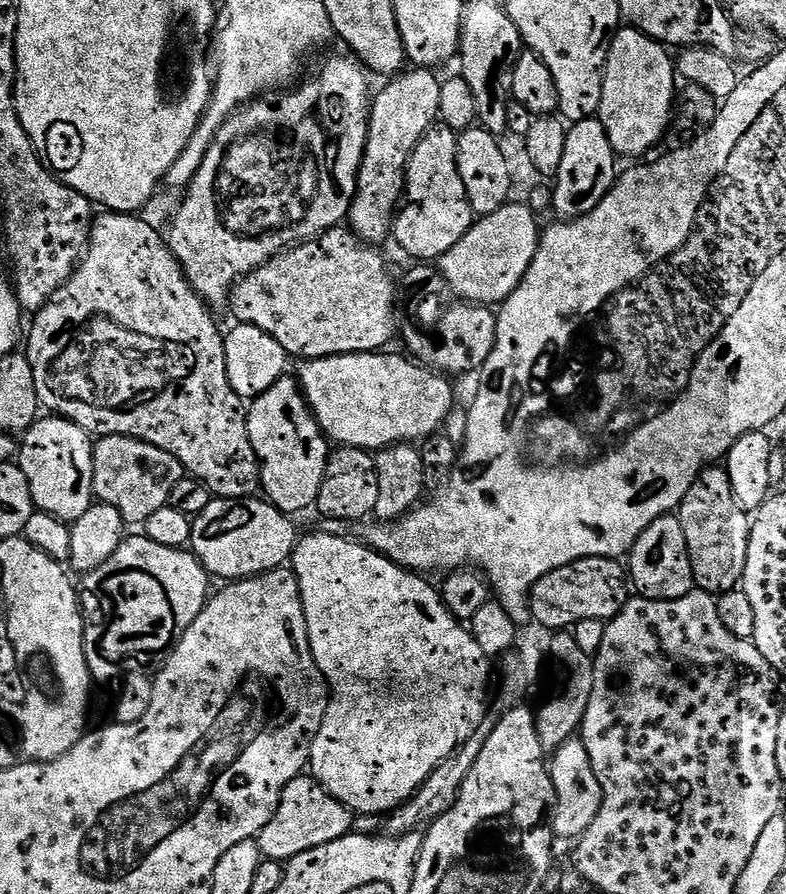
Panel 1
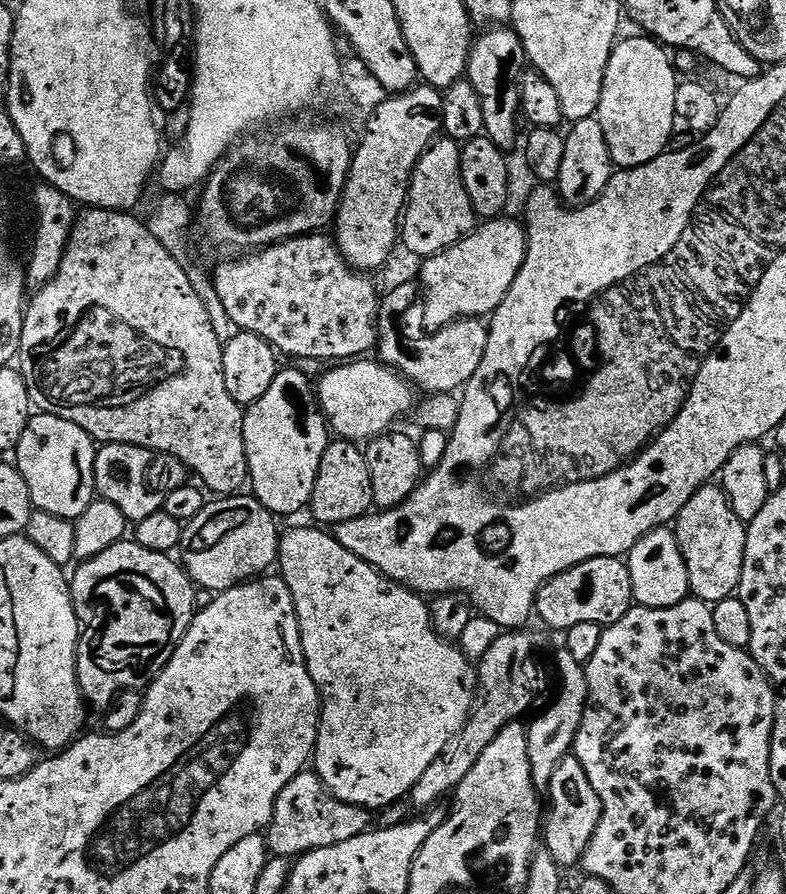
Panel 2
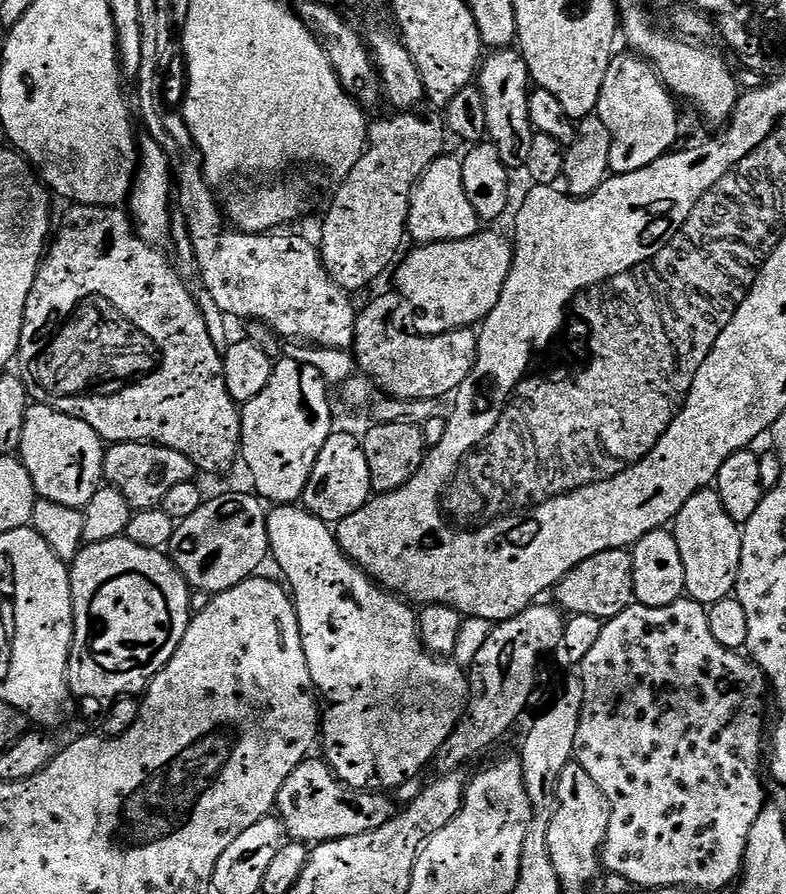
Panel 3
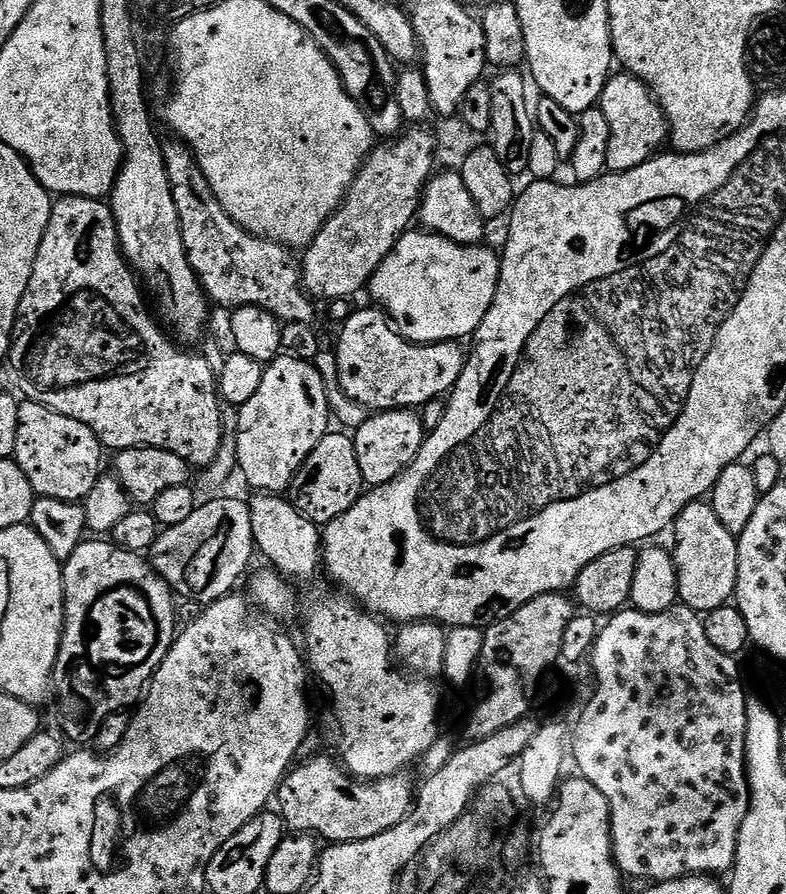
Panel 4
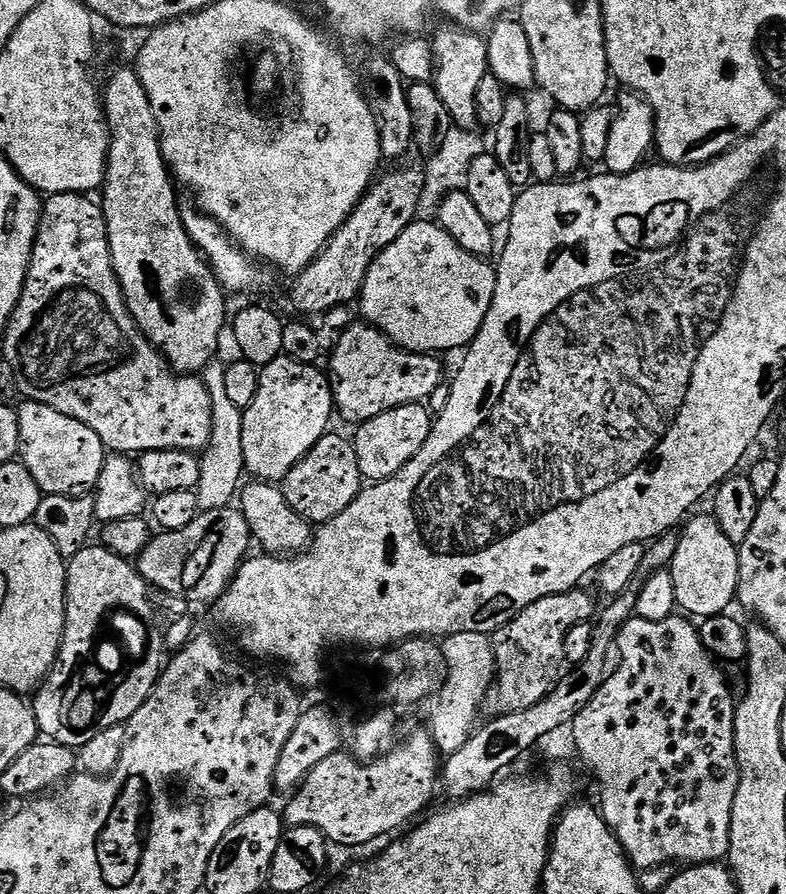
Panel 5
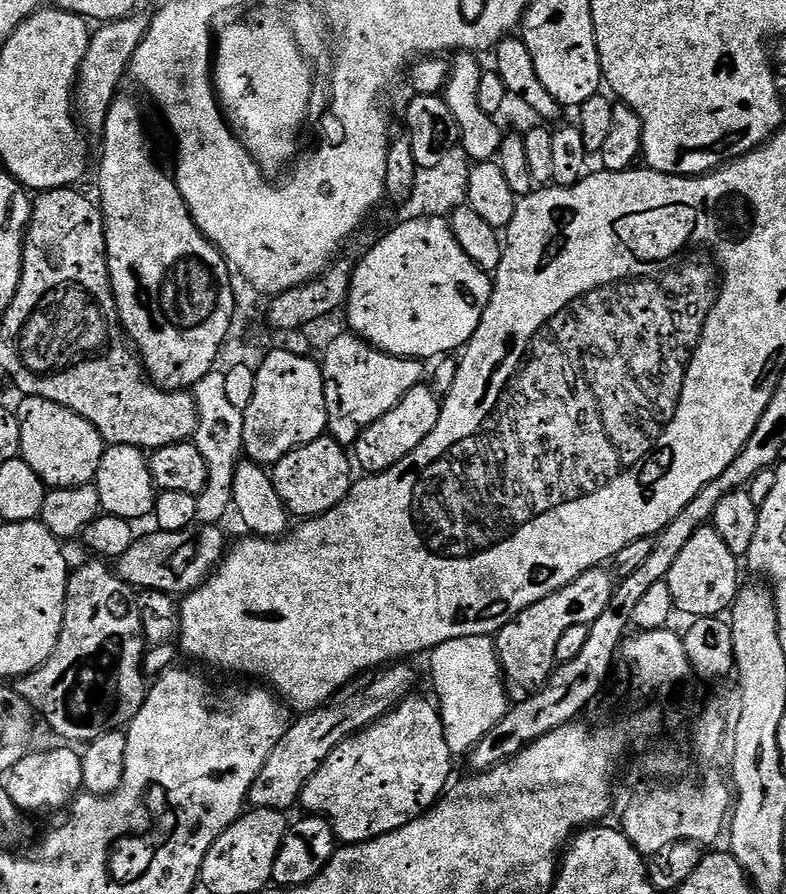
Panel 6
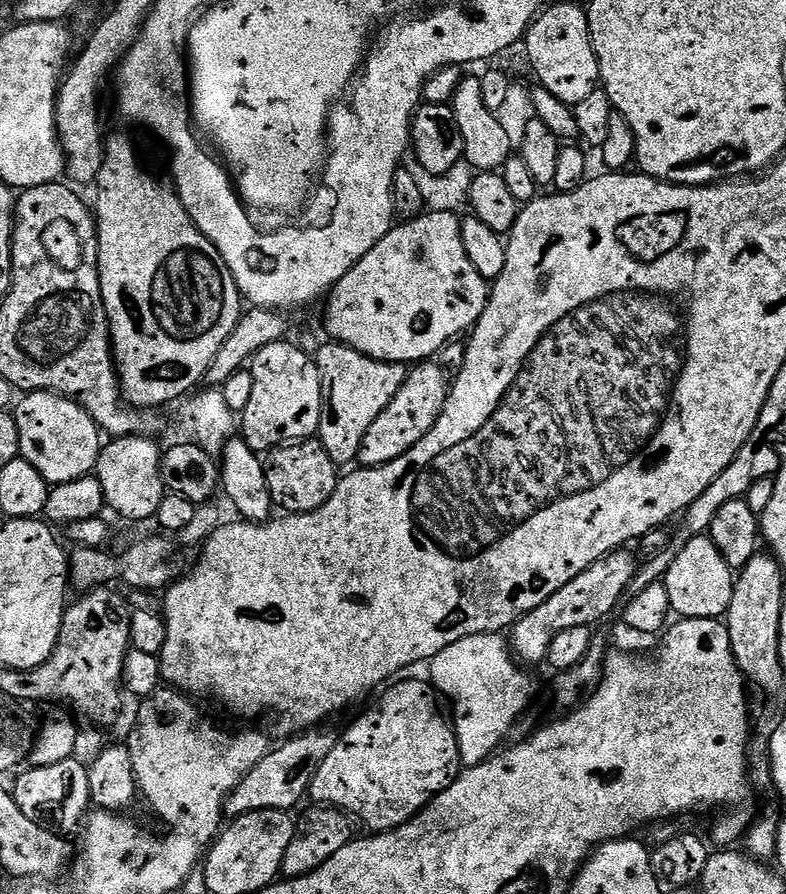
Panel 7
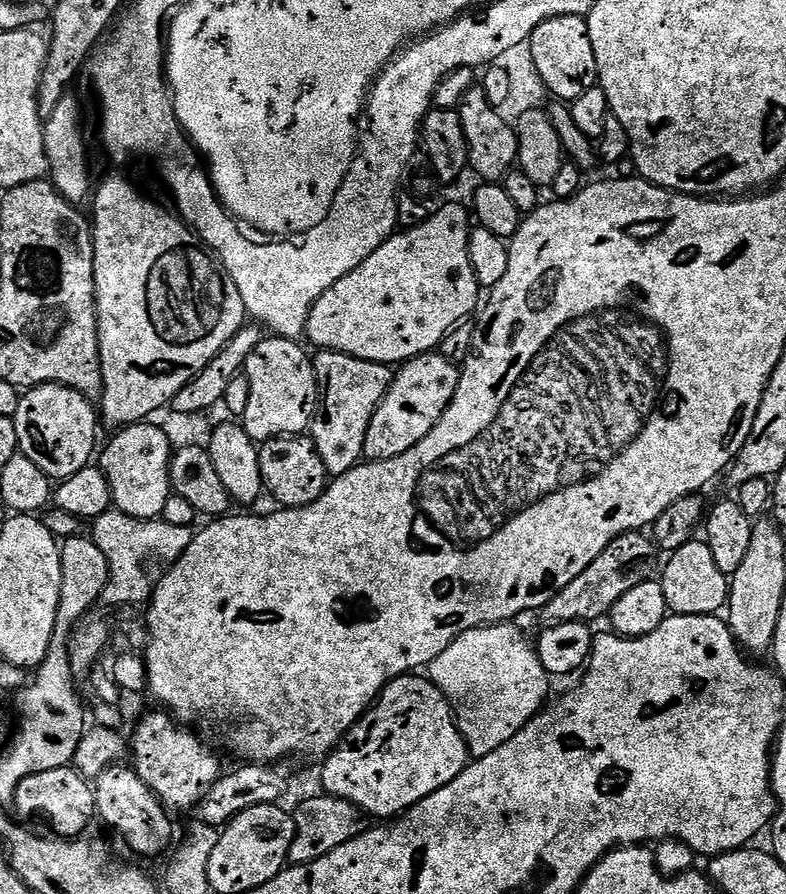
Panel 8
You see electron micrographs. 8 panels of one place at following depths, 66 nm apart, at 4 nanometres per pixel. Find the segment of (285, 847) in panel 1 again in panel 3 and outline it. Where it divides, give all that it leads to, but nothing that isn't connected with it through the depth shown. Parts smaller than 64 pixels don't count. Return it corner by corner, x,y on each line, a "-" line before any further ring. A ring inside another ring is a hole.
309,758
299,764
290,778
286,778
276,799
275,811
289,841
315,846
327,840
354,838
378,830
378,826
394,815
394,807
384,796
387,795
376,790
348,787
323,759

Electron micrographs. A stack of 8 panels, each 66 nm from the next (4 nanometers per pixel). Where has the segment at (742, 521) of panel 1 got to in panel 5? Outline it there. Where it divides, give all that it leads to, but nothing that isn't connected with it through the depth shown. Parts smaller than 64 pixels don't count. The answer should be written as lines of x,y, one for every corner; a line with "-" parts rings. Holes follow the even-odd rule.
715,515
695,516
678,532
678,550
674,550
670,565
674,578
674,598
677,609
689,617
719,616
727,613
728,607
736,600
736,587
740,581
740,553
738,545
722,534
722,526
718,526

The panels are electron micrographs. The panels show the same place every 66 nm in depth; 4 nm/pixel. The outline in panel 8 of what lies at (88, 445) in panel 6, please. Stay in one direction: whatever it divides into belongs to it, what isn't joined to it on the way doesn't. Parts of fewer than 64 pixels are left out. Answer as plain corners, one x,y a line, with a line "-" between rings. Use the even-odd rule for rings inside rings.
38,384
27,389
19,397
14,419
19,451
53,481
59,482
70,478
70,474
78,474
78,470
89,467
97,455
97,409
89,397
74,388
66,388
63,384

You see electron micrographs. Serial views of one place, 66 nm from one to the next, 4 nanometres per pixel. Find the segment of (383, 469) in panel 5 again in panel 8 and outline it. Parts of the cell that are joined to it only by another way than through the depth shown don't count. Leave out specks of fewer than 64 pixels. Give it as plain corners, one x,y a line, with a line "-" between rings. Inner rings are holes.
436,350
423,352
395,369
392,384
370,422
370,430
366,430
365,461
389,460
406,454
406,450
422,442
422,438
438,426
460,385
460,368
440,354

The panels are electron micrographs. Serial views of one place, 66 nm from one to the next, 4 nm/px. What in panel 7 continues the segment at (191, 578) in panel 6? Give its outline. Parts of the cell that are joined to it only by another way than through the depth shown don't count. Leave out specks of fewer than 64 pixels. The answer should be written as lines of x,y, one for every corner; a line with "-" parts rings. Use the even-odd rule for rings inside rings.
150,536
134,543
119,558
108,554
105,549
76,548
69,557
71,587
83,594
95,588
105,587
121,578
132,590
156,592
165,589
179,580
187,571
188,561
186,562
186,556
182,552
184,550
173,539
160,536

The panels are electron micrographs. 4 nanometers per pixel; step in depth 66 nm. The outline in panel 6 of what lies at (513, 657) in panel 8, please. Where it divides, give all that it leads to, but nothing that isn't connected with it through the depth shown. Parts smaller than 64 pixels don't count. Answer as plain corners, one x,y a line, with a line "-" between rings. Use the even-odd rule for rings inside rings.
471,636
442,642
442,646
432,649
430,659
432,659
432,684
436,687
437,694
435,695
438,697
438,707
444,723
446,740
453,754
460,758
467,757
472,747
482,742
482,738
486,738
486,734
490,734
490,730
494,730
494,726
502,722
502,718
508,713
510,707
508,696
504,693
506,677
504,669
500,666
493,637

